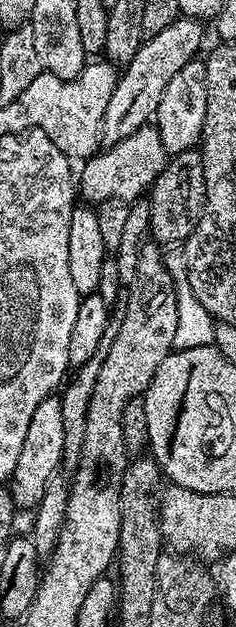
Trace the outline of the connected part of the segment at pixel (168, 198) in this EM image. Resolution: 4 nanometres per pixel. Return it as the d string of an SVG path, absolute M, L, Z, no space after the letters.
M193 148L184 150L181 154L171 155L164 171L152 182L146 198L150 204L148 228L151 237L168 248L187 242L202 216L205 192L204 157L201 156L199 149Z

